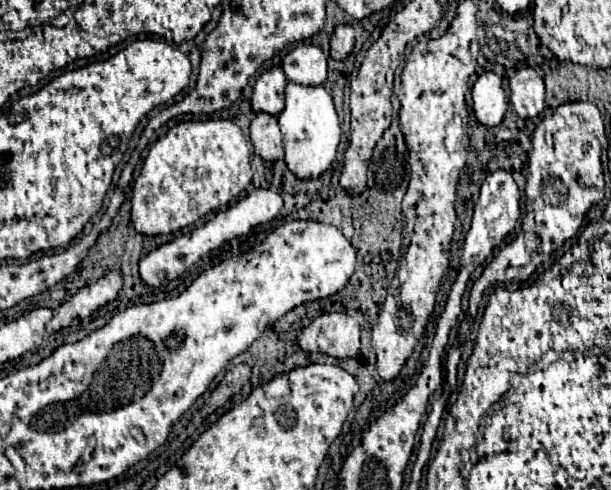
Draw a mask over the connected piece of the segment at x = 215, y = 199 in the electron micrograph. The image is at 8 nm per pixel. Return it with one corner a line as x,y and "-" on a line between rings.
229,119
209,121
185,121
171,127
163,137
149,149
139,177
133,181
131,193
131,221
141,235
167,235
193,225
203,215
227,205
233,197
247,189
251,183
252,150
239,125

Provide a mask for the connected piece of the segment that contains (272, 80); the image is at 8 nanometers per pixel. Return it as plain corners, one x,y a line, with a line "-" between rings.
279,65
263,71
253,87
253,97
251,97
253,111
279,115
285,107
285,85
287,79

